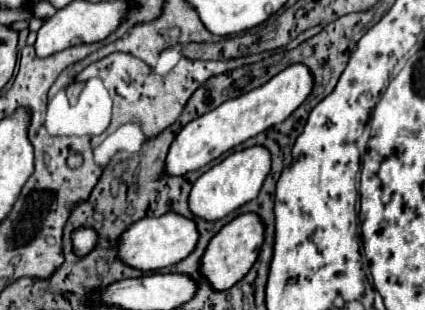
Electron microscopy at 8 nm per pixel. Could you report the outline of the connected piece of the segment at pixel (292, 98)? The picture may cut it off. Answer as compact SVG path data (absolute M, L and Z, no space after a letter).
M290 65L272 77L266 85L252 89L236 99L222 103L220 107L200 115L198 119L190 121L174 139L168 157L166 157L166 173L170 175L184 175L188 171L196 171L210 161L218 159L222 153L230 151L232 147L244 143L246 139L270 129L276 123L286 121L310 95L314 87L312 73L306 65Z

